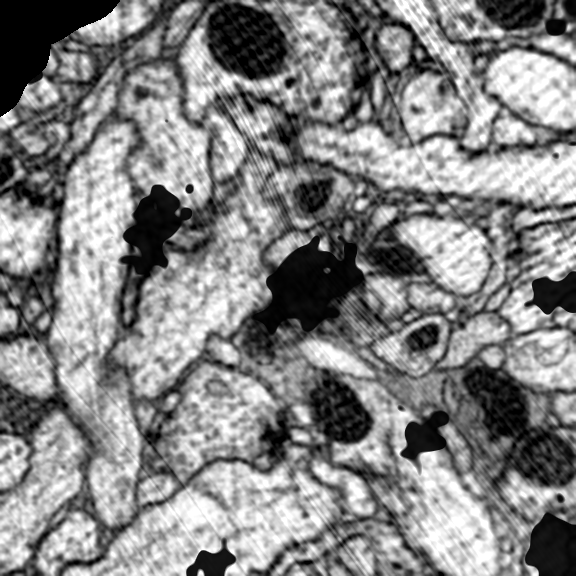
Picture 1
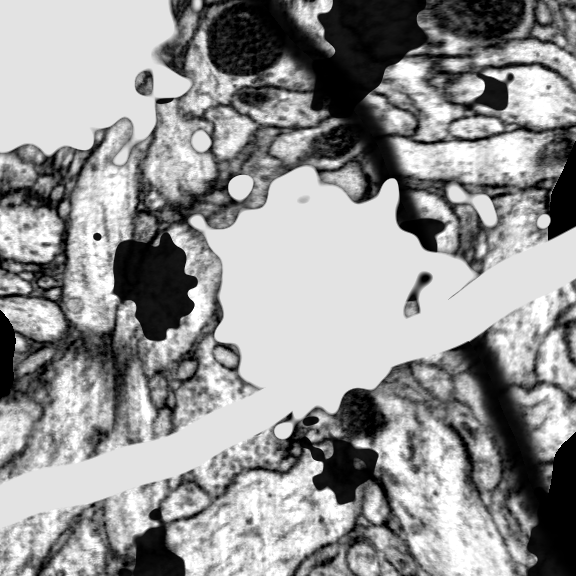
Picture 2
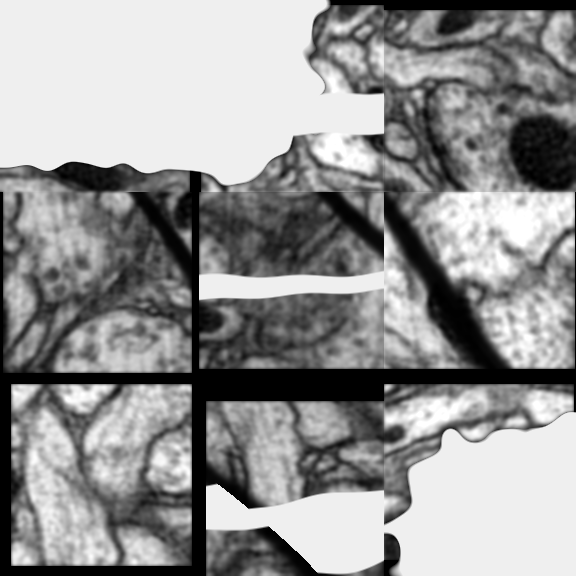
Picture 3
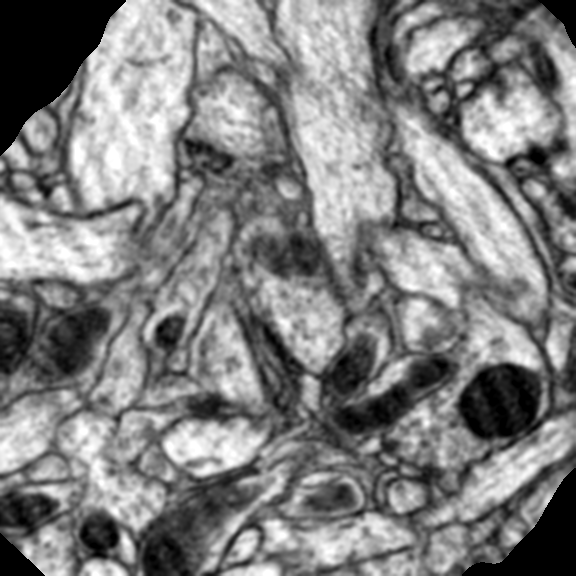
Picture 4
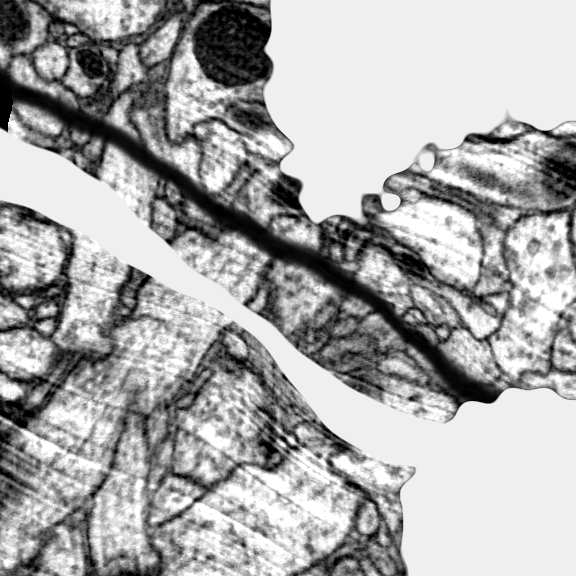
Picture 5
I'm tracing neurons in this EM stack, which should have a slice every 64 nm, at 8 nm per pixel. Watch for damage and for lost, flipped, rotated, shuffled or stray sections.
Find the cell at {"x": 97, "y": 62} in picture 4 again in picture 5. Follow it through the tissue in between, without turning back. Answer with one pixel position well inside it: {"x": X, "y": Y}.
{"x": 244, "y": 538}

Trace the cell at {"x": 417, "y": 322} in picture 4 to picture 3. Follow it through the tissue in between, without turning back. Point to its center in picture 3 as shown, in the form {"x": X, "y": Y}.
{"x": 560, "y": 28}

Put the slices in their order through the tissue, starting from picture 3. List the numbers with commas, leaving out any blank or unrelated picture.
3, 1, 2, 5, 4

